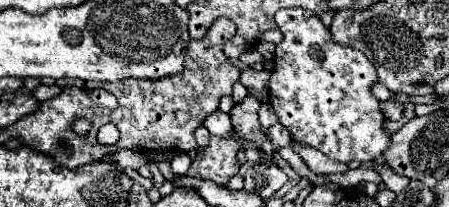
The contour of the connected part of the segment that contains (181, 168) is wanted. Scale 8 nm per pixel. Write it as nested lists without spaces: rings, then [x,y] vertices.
[[[185,152],[176,153],[171,159],[171,168],[178,175],[185,175],[190,168],[192,159]]]

